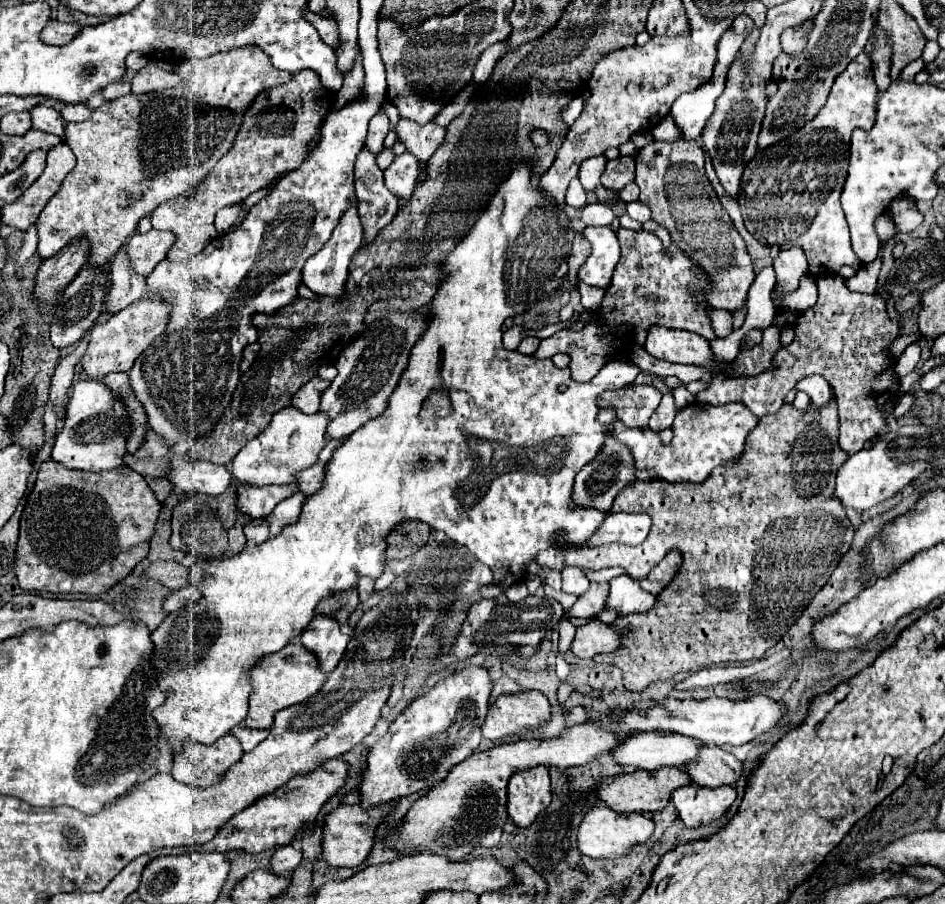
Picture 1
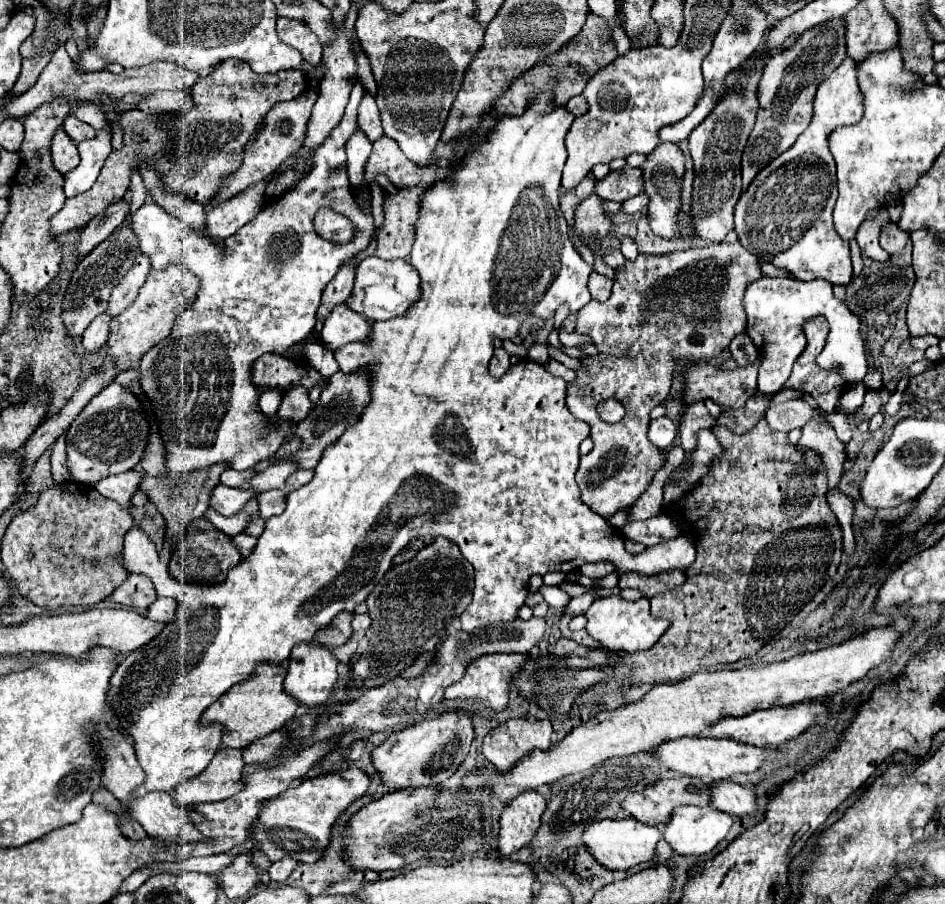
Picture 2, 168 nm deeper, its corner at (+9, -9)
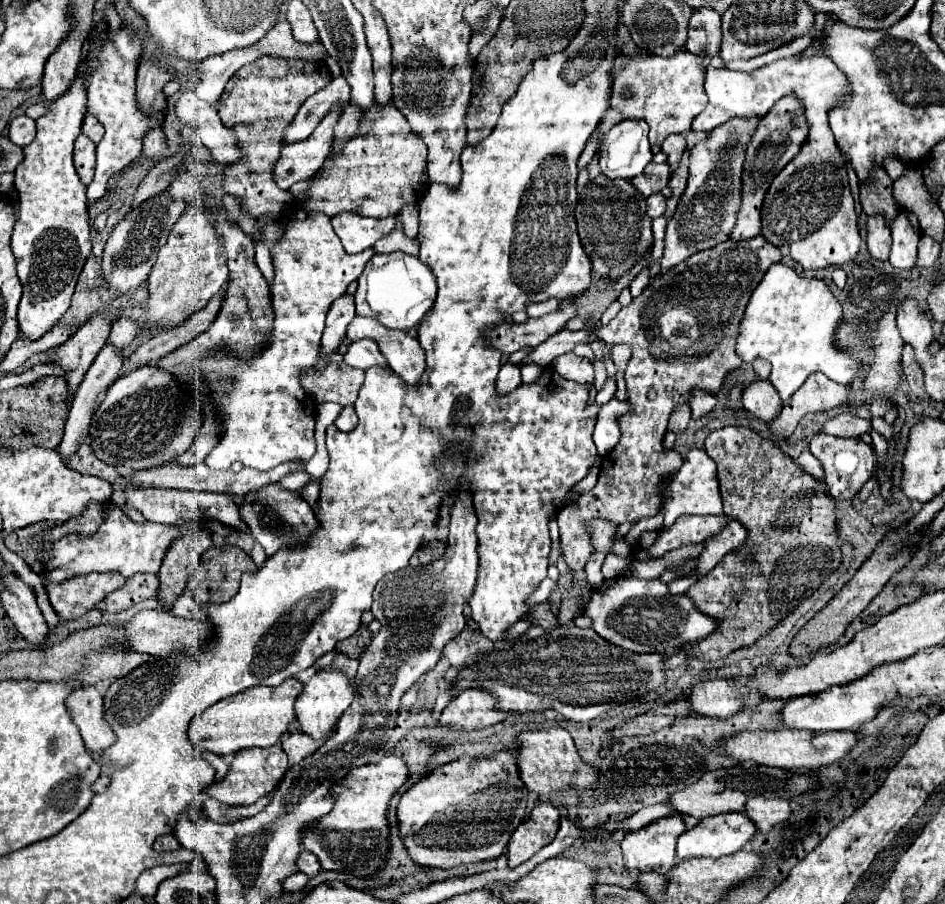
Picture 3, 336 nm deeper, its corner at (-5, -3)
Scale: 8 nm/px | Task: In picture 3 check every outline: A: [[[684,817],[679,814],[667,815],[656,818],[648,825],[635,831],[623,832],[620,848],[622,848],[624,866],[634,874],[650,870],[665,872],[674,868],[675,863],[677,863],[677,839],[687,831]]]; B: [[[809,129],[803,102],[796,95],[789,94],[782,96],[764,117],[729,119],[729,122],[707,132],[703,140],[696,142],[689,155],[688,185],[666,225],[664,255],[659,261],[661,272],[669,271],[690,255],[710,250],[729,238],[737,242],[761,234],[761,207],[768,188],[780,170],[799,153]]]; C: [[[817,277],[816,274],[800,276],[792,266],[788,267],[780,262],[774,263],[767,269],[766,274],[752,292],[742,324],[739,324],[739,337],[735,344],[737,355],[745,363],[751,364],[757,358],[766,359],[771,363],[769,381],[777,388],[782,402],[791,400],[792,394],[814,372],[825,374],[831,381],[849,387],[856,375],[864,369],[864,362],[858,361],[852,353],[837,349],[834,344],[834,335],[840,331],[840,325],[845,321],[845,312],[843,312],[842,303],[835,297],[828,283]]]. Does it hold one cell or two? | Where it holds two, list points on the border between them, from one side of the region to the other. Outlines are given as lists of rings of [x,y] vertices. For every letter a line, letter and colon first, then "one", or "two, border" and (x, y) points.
A: one
B: two, border (761, 118), (745, 148), (741, 200), (730, 237)
C: one

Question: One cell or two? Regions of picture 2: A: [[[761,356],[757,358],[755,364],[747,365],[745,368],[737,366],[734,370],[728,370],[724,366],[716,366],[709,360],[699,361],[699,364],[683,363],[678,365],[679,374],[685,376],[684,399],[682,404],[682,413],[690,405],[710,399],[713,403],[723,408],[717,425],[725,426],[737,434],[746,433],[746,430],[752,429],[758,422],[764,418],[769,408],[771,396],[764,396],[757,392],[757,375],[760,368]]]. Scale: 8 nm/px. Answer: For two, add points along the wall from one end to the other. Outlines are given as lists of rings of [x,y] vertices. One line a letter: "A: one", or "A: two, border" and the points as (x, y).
A: two, border (757, 392), (742, 407), (723, 410)

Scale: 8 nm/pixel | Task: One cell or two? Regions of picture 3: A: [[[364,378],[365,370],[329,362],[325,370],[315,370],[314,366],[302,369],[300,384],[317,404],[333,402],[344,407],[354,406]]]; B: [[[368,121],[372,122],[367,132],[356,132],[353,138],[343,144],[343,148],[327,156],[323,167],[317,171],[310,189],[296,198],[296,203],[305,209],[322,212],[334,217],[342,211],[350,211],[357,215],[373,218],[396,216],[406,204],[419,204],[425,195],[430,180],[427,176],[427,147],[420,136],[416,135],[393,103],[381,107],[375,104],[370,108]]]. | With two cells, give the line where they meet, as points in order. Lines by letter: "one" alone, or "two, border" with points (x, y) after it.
A: one
B: one

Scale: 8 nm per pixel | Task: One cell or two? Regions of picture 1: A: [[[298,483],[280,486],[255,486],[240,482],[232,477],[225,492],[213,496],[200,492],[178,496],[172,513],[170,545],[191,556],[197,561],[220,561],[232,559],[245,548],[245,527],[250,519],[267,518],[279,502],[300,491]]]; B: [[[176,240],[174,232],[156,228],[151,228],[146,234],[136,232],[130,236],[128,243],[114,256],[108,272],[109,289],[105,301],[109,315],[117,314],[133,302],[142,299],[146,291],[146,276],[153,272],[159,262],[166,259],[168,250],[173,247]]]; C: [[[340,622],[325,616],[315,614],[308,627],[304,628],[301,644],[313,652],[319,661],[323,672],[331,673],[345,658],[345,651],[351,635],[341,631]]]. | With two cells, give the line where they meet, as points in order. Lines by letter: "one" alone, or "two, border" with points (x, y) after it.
A: two, border (252, 485), (241, 485), (236, 490), (238, 495), (236, 507), (249, 519)
B: two, border (127, 244), (131, 265), (145, 277)
C: one

